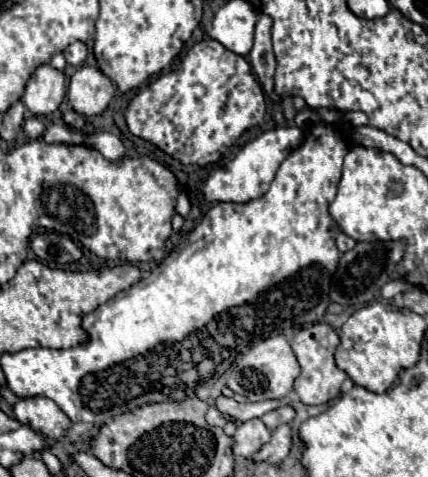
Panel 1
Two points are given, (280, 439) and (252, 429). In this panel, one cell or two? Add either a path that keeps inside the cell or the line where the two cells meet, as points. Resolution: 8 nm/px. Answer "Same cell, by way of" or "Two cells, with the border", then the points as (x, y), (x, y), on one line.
Two cells, with the border (250, 458), (253, 454), (256, 454), (261, 449), (261, 446), (264, 446), (267, 442), (269, 442), (269, 440), (271, 439), (272, 431)

